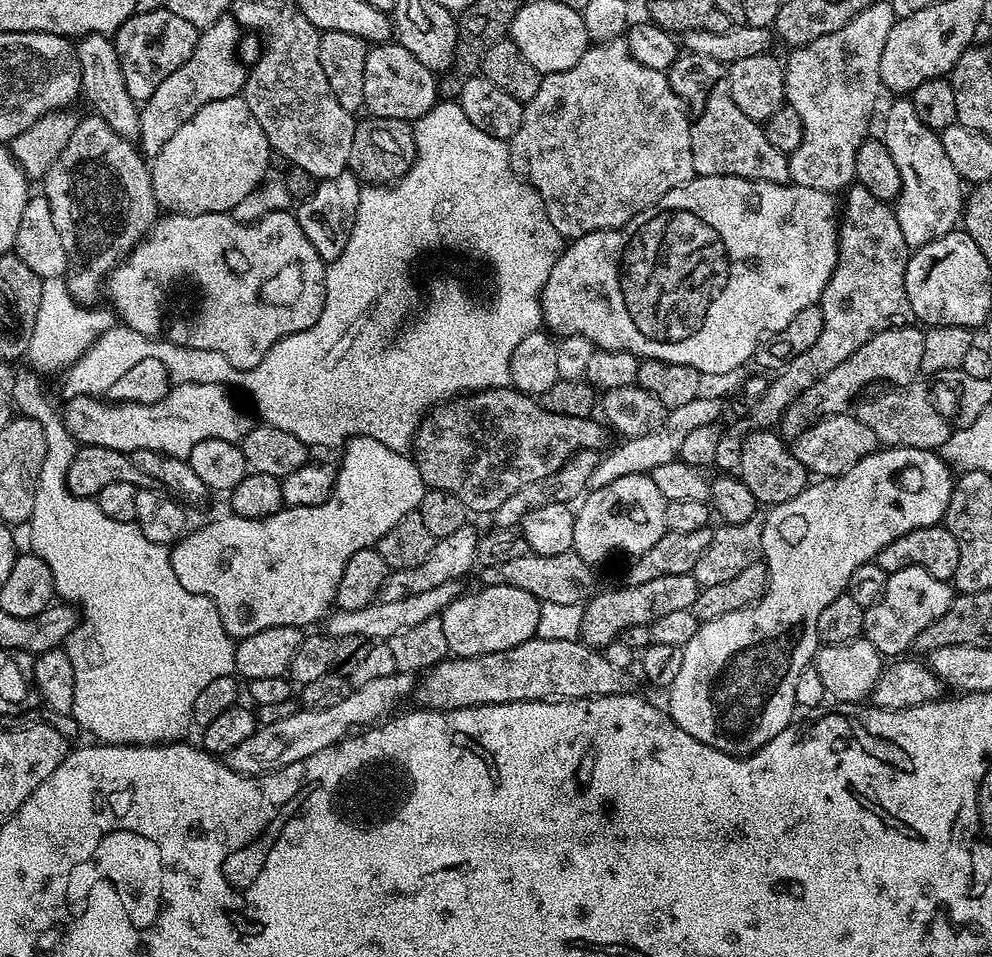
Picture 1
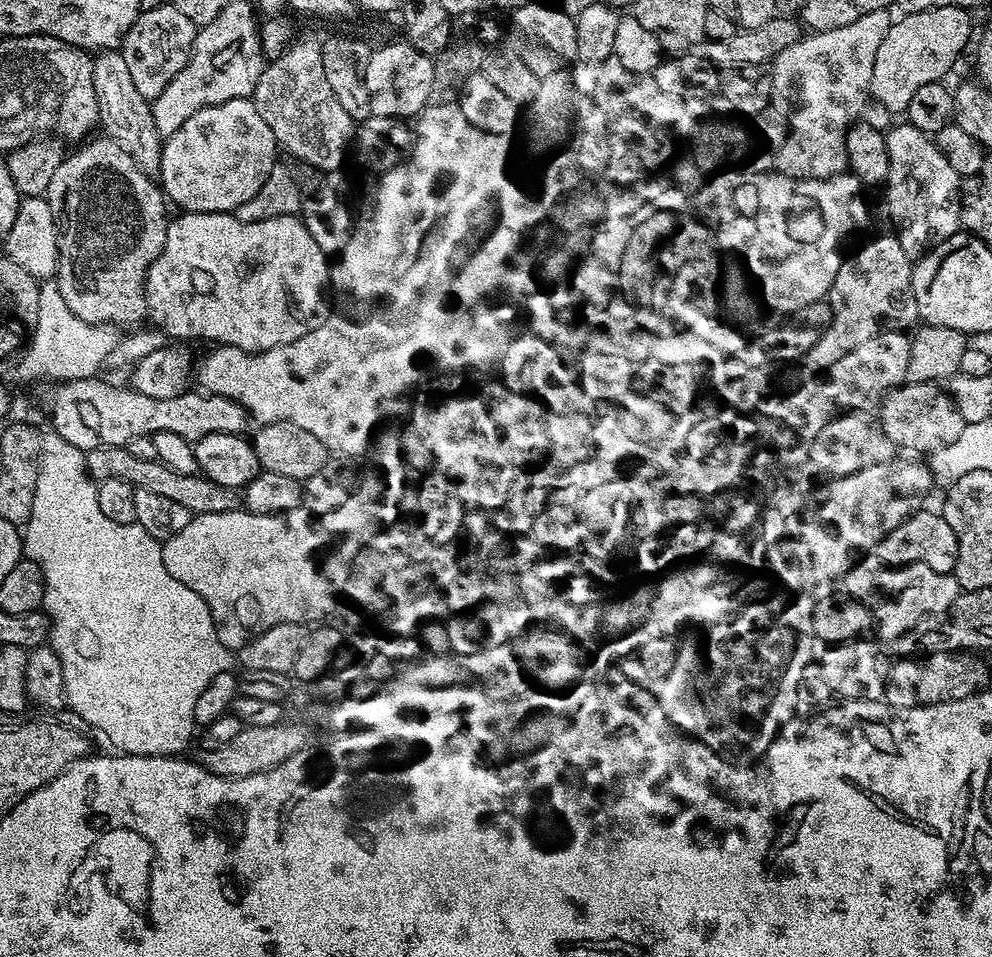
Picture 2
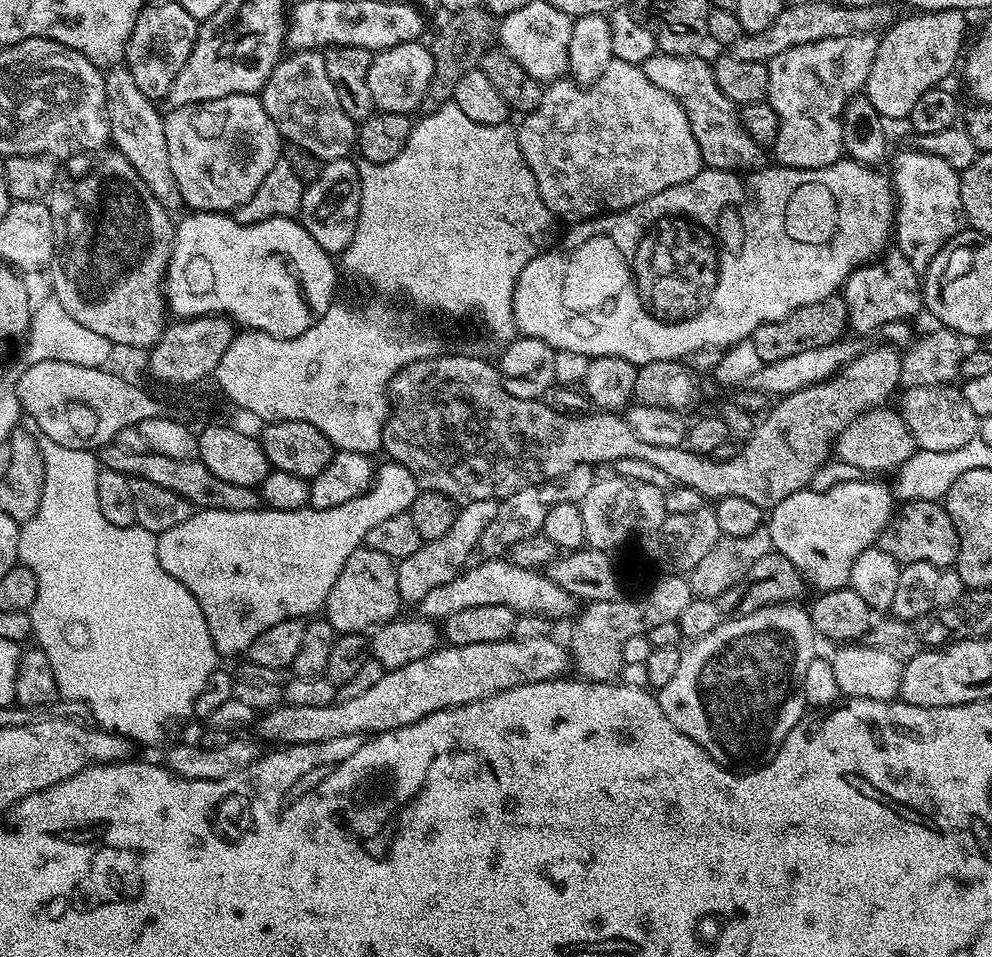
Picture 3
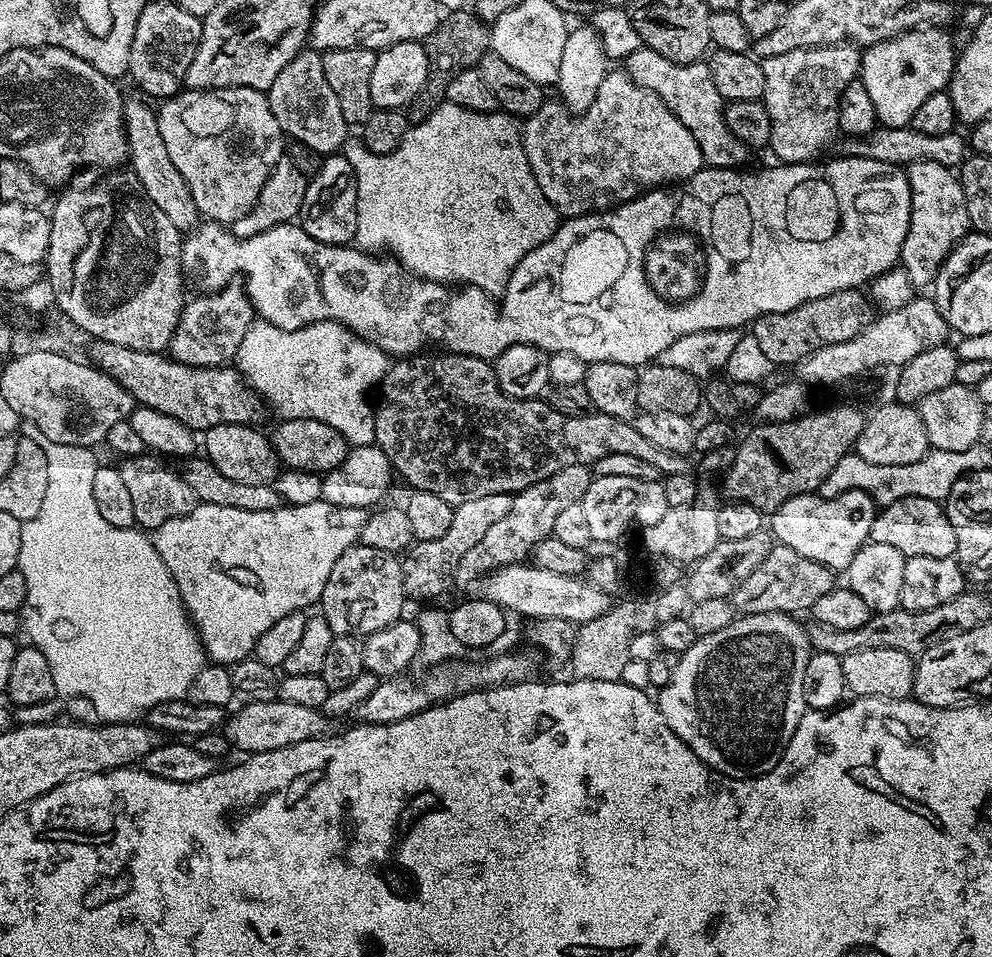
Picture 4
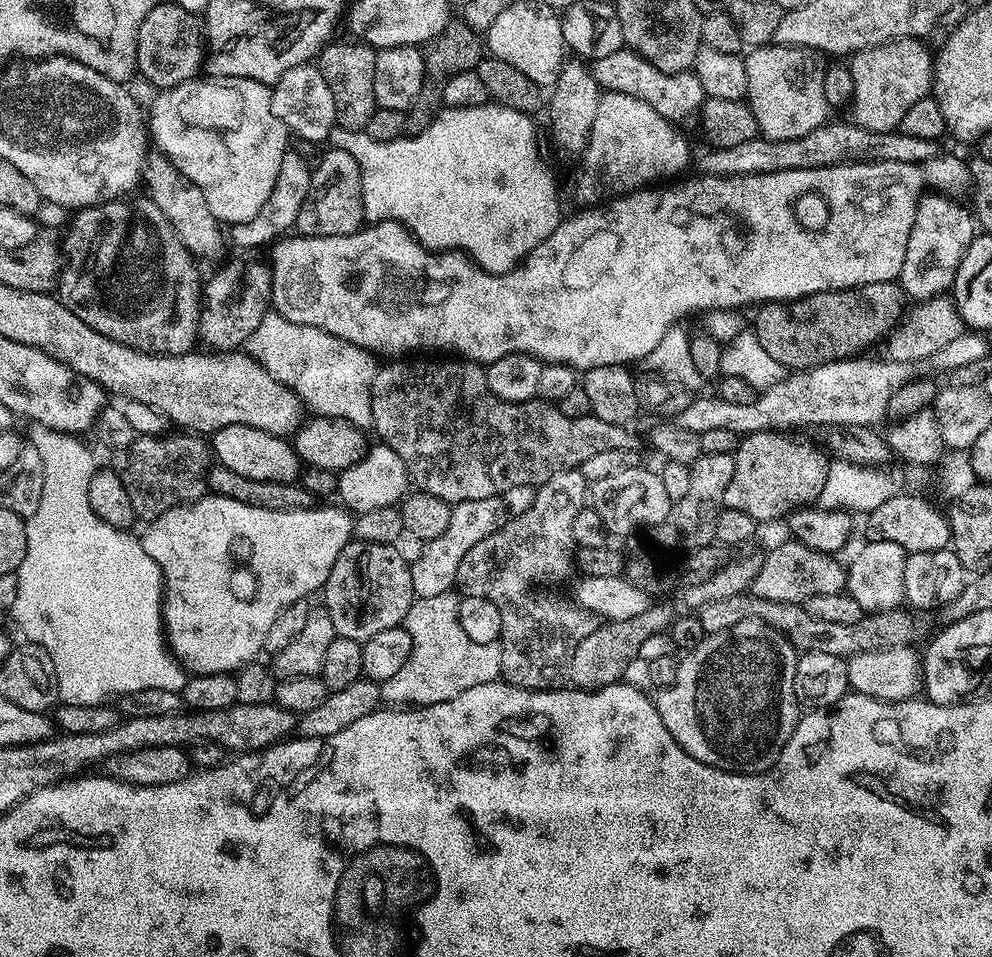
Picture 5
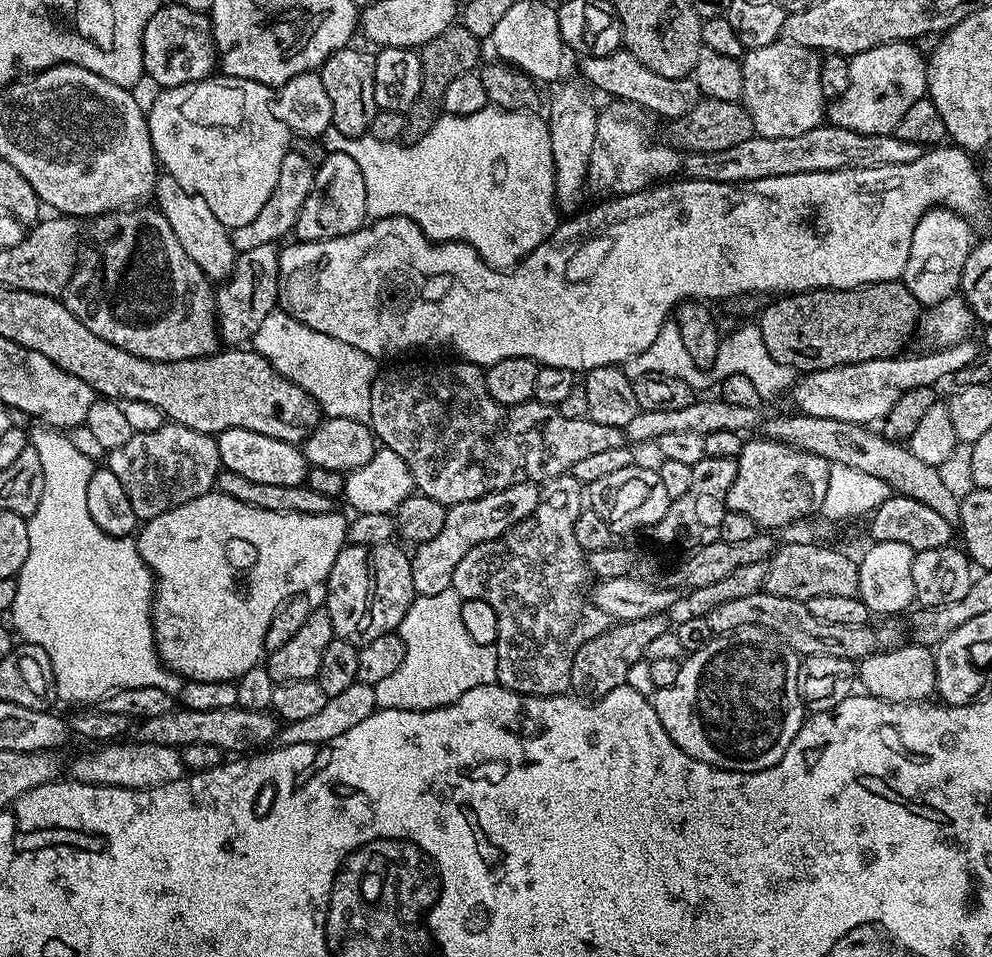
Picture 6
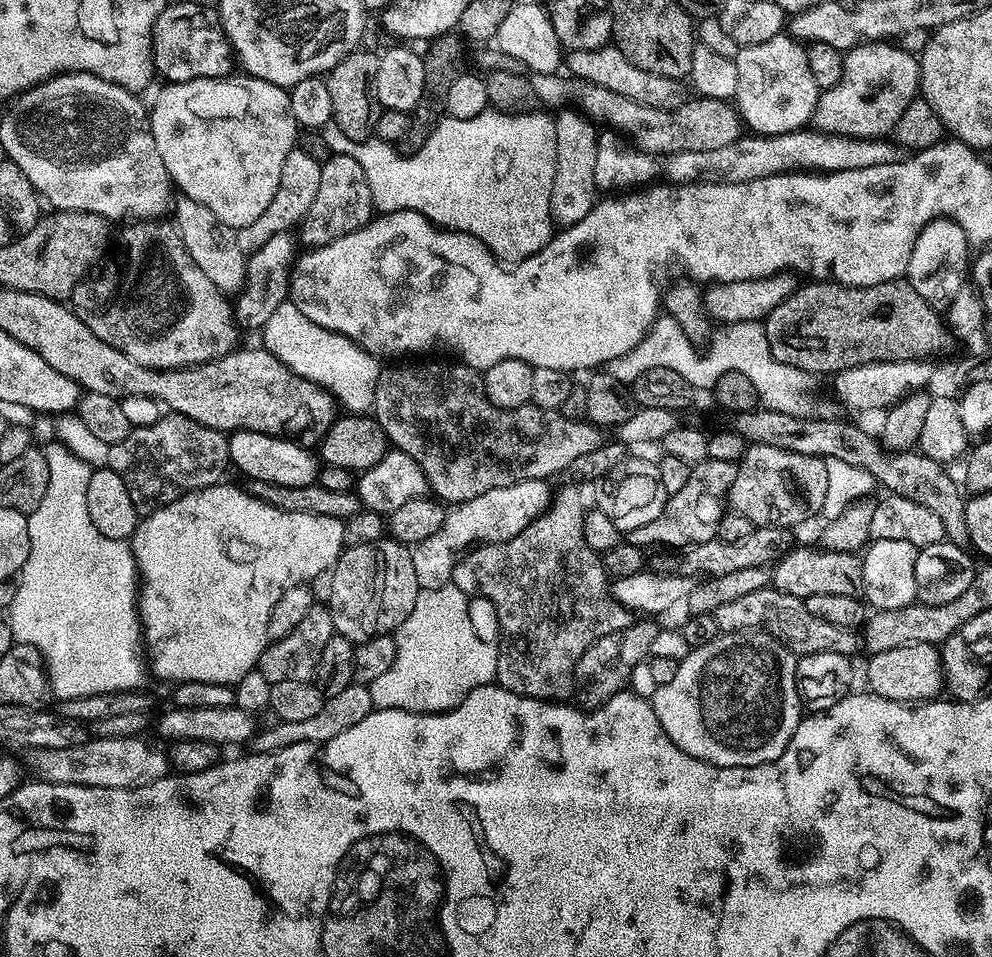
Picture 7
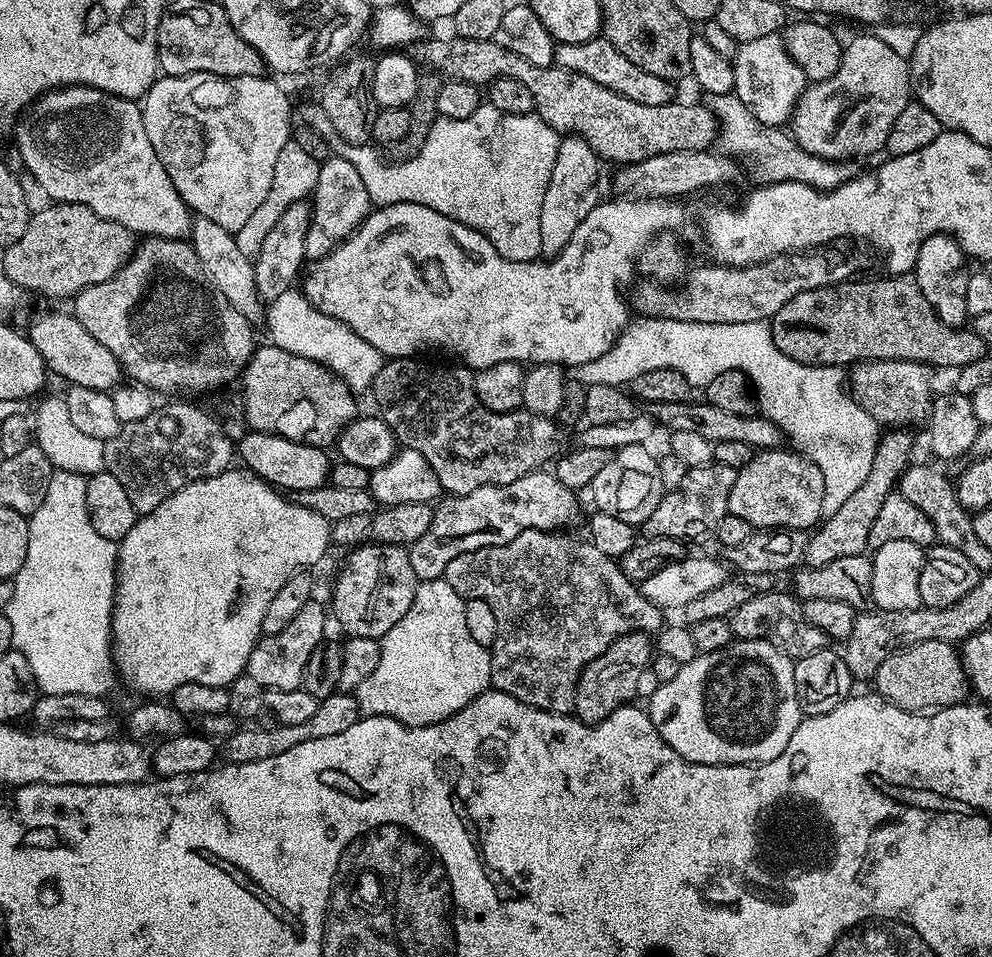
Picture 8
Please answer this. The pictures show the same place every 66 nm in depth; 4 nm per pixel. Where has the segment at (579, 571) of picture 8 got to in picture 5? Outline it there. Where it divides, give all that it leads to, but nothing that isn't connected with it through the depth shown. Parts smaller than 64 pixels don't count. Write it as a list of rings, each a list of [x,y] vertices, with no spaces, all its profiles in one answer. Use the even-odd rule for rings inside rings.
[[[567,468],[554,474],[533,491],[530,508],[513,516],[506,526],[494,530],[490,538],[482,538],[482,542],[477,542],[466,558],[458,562],[455,587],[464,596],[494,602],[502,614],[500,670],[507,683],[537,690],[559,685],[568,671],[570,658],[574,658],[574,650],[578,650],[578,642],[594,634],[598,626],[597,617],[584,608],[526,592],[543,576],[563,566],[564,551],[573,547],[574,518],[586,507],[589,496],[590,481],[579,468]]]

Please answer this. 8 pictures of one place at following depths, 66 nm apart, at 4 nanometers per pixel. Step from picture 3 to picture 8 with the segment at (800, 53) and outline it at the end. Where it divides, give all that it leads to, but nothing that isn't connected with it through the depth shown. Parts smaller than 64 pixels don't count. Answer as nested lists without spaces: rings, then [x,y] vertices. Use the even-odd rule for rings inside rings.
[[[783,35],[754,38],[754,42],[739,45],[732,60],[734,70],[734,95],[739,98],[762,122],[771,128],[787,125],[792,119],[792,112],[800,101],[810,81],[804,76],[802,66],[786,50]]]

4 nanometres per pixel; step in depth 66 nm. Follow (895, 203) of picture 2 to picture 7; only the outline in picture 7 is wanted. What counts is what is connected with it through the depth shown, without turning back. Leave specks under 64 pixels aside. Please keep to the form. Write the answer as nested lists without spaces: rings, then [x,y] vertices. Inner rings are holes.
[[[935,220],[930,222],[918,234],[918,242],[914,242],[914,250],[910,250],[910,262],[906,279],[933,306],[944,306],[955,299],[958,290],[966,286],[970,276],[970,245],[962,226],[953,220]]]

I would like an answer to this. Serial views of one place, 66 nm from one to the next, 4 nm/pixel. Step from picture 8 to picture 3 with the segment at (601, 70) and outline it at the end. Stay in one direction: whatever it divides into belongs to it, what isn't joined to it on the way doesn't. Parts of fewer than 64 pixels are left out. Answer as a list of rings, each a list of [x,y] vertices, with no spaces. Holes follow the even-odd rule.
[[[657,51],[655,56],[646,58],[642,65],[646,78],[658,86],[658,90],[666,90],[684,108],[686,118],[690,122],[690,130],[700,147],[703,163],[708,168],[717,168],[720,172],[751,172],[757,168],[765,167],[765,149],[750,138],[740,121],[737,105],[733,104],[716,81],[712,73],[712,64],[704,61],[703,55],[699,56],[671,56],[662,51]]]

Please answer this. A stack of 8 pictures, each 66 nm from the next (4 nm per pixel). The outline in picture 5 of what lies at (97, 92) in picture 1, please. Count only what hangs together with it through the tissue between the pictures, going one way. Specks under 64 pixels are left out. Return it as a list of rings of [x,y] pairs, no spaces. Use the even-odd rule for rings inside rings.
[[[152,150],[145,156],[142,184],[143,187],[148,187],[147,199],[152,200],[154,206],[158,206],[158,210],[162,210],[162,214],[166,214],[166,222],[170,222],[170,226],[174,226],[174,234],[178,234],[182,246],[186,246],[186,250],[192,253],[193,257],[208,256],[219,246],[222,225],[220,221],[214,218],[214,214],[210,214],[210,206],[206,206],[206,198],[202,198],[202,189],[194,186],[194,182],[190,182],[185,178],[176,169],[174,162],[170,162],[163,152]]]

